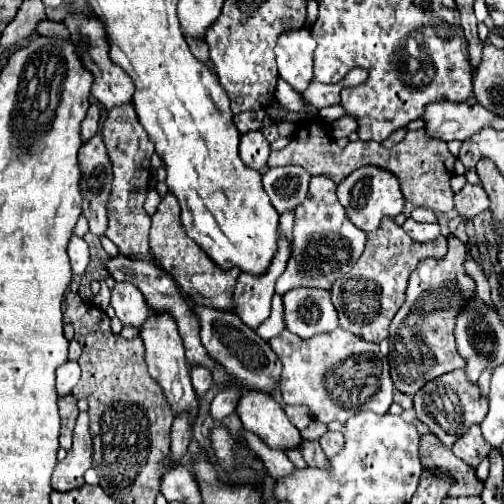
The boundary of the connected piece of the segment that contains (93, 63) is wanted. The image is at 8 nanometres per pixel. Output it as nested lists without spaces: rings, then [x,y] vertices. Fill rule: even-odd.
[[[70,14],[66,16],[64,24],[68,26],[70,32],[70,40],[76,44],[78,48],[78,56],[82,60],[82,64],[92,72],[94,82],[92,82],[92,96],[104,106],[104,108],[114,108],[120,104],[126,104],[132,100],[134,88],[132,88],[132,80],[130,76],[110,60],[108,52],[110,52],[110,44],[106,38],[106,28],[102,26],[102,22],[98,22],[98,18],[94,14]]]

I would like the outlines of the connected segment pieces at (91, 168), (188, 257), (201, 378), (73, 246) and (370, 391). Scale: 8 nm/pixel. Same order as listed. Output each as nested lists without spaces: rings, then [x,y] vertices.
[[[100,132],[80,148],[78,164],[80,190],[84,198],[82,216],[88,220],[90,232],[94,236],[102,236],[108,228],[106,202],[112,188],[112,168]]]
[[[168,192],[162,198],[156,214],[152,216],[150,250],[152,250],[154,258],[160,262],[160,266],[176,280],[176,284],[182,288],[182,292],[188,294],[196,304],[218,308],[218,310],[232,310],[232,290],[234,290],[240,270],[236,270],[236,268],[222,270],[204,254],[204,250],[200,250],[200,246],[194,240],[188,238],[188,234],[180,222],[178,200],[172,192]]]
[[[192,364],[190,366],[190,376],[192,376],[192,384],[194,384],[194,390],[196,390],[196,396],[202,398],[208,392],[210,384],[212,384],[212,372],[208,368],[204,368],[204,366]]]
[[[72,236],[70,244],[68,244],[68,256],[70,256],[70,264],[74,268],[74,274],[82,274],[86,264],[88,264],[88,246],[82,238]]]
[[[336,328],[328,334],[316,334],[308,340],[296,338],[296,334],[284,330],[268,344],[284,366],[282,398],[286,404],[308,406],[312,416],[324,424],[330,424],[332,420],[344,424],[362,408],[372,408],[376,414],[388,412],[394,396],[394,386],[390,378],[388,358],[380,352],[378,344],[364,342],[364,338],[356,338],[344,328]]]

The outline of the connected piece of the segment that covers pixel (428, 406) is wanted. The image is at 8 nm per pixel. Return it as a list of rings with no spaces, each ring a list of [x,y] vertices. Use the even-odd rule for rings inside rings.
[[[454,370],[432,382],[426,382],[414,394],[414,410],[416,410],[418,420],[422,420],[432,430],[432,434],[446,448],[450,448],[472,424],[480,424],[486,418],[488,400],[486,400],[486,396],[482,396],[478,384],[468,382],[468,376],[464,374],[464,370]],[[450,394],[454,394],[458,398],[450,398]]]

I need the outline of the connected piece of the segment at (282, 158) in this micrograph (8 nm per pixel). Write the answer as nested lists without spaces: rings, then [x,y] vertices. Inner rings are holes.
[[[316,116],[316,118],[308,118],[290,138],[290,144],[278,152],[272,152],[266,162],[268,168],[286,166],[286,164],[298,164],[306,168],[312,176],[328,176],[332,178],[332,182],[338,182],[338,184],[348,174],[352,174],[354,170],[362,166],[378,166],[378,168],[390,170],[398,178],[406,202],[434,210],[434,212],[442,212],[442,214],[454,208],[454,194],[450,190],[454,156],[448,152],[448,146],[444,142],[428,136],[426,130],[408,132],[406,138],[394,148],[384,148],[378,142],[356,140],[356,142],[350,142],[344,150],[340,150],[336,146],[336,140],[330,136],[324,120]]]

